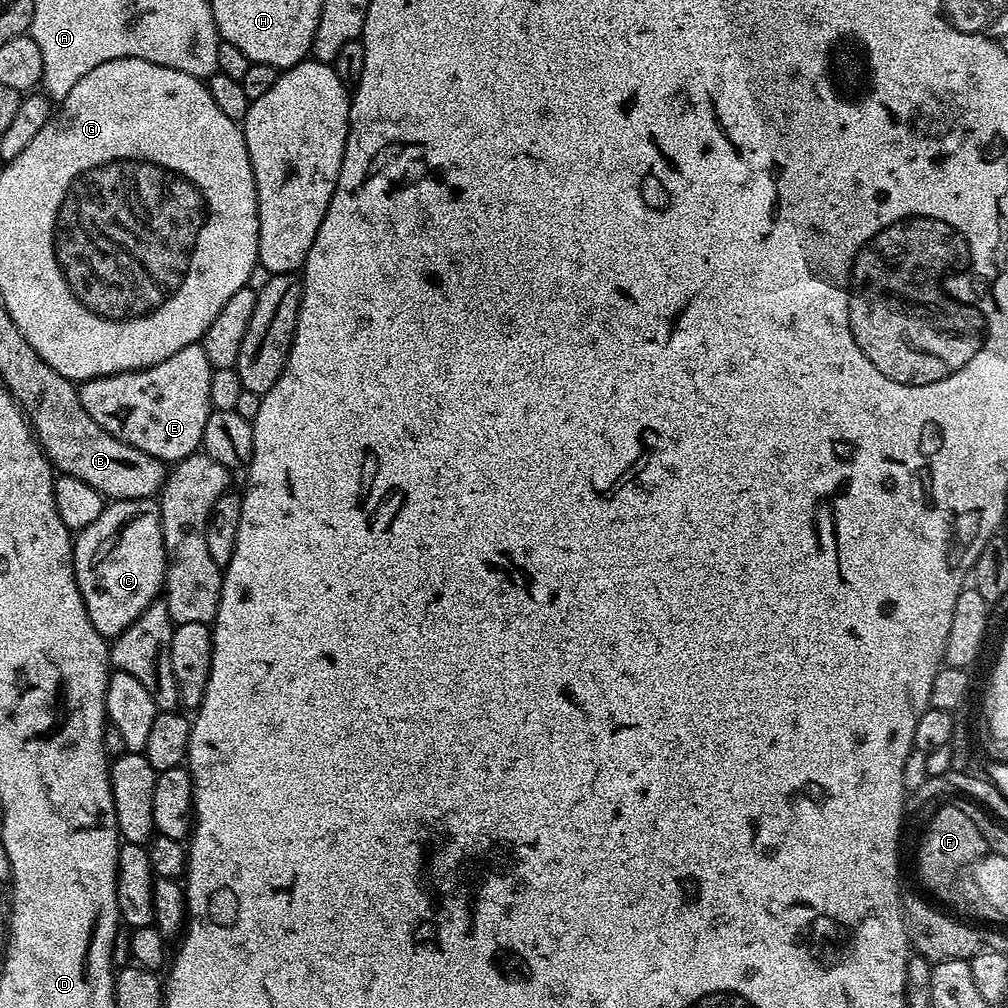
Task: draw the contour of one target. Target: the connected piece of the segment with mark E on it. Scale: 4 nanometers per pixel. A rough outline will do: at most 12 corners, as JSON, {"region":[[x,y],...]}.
{"region":[[203,343],[79,385],[86,414],[165,462],[201,447]]}

